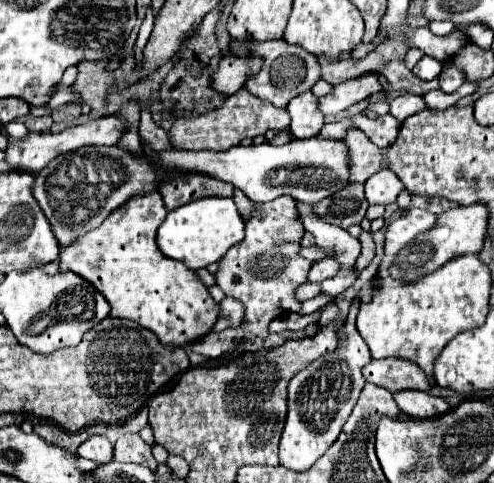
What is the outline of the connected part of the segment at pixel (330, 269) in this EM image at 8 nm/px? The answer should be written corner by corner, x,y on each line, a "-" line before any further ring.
319,260
319,262
313,262
307,280
309,282
323,282
325,278
335,276
335,274
337,274
337,262
335,260

